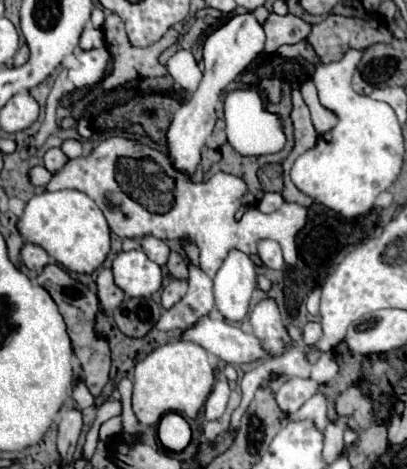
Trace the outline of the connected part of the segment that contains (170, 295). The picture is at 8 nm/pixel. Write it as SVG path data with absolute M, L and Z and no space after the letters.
M172 278L170 284L162 290L162 306L164 308L172 308L188 290L188 280L178 280Z

